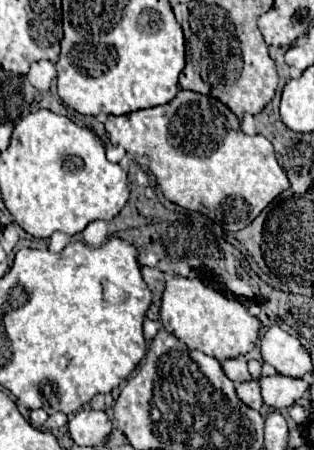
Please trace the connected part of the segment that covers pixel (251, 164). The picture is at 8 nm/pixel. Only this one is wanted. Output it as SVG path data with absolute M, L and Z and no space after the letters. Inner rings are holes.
M180 90L178 96L164 106L136 110L126 116L108 116L106 132L112 144L122 146L134 162L154 174L166 200L186 210L202 212L230 232L238 232L254 222L254 218L290 186L284 170L276 162L272 144L264 136L246 136L244 132L234 130L228 124L228 118L220 114L220 100L212 96Z

